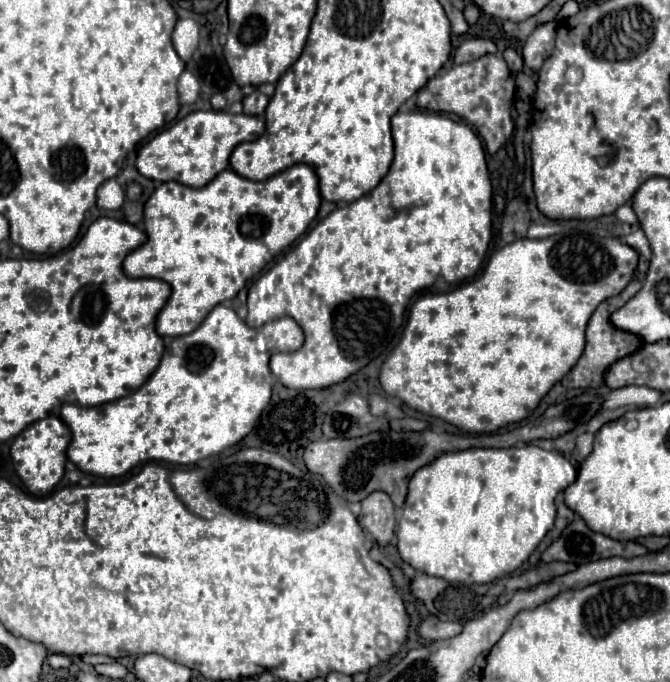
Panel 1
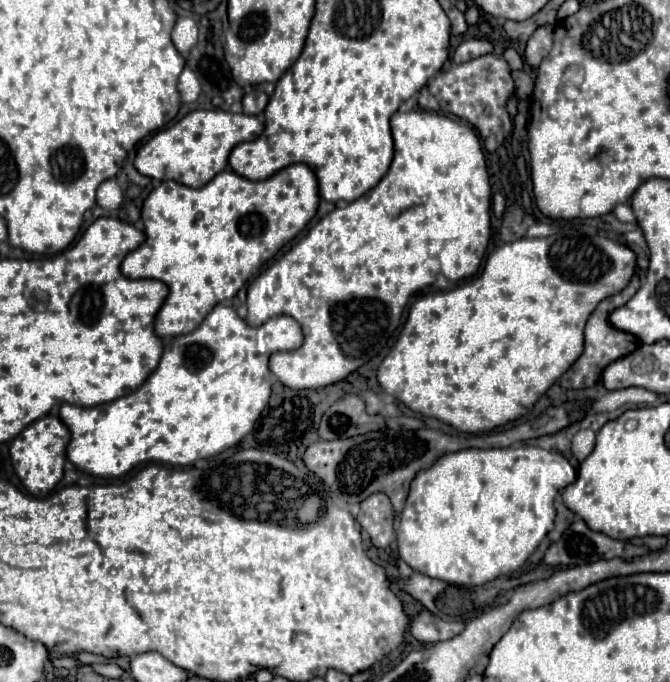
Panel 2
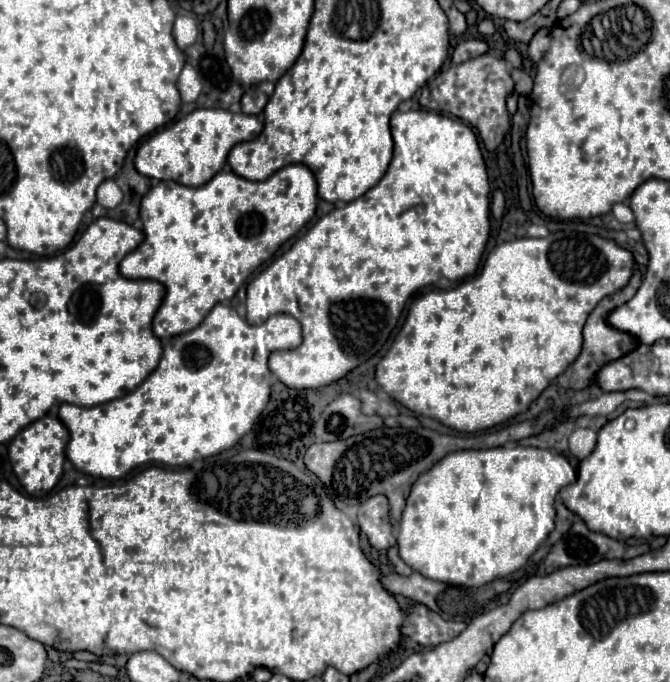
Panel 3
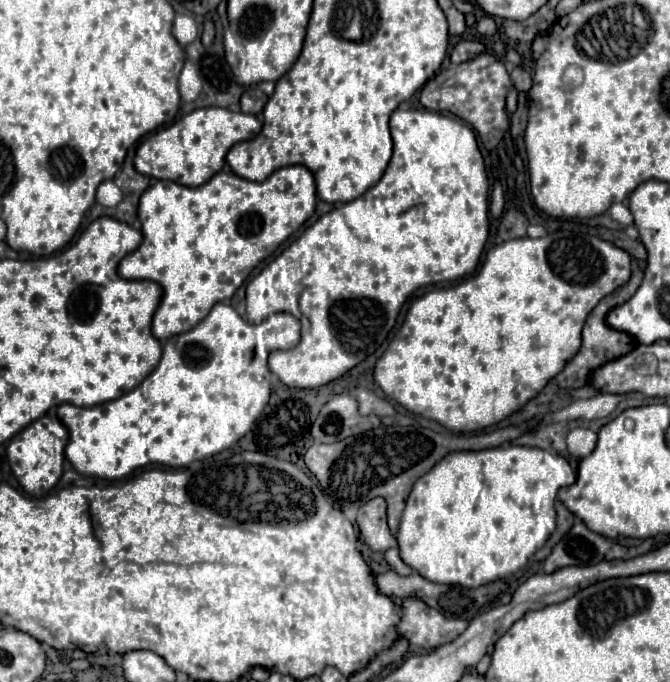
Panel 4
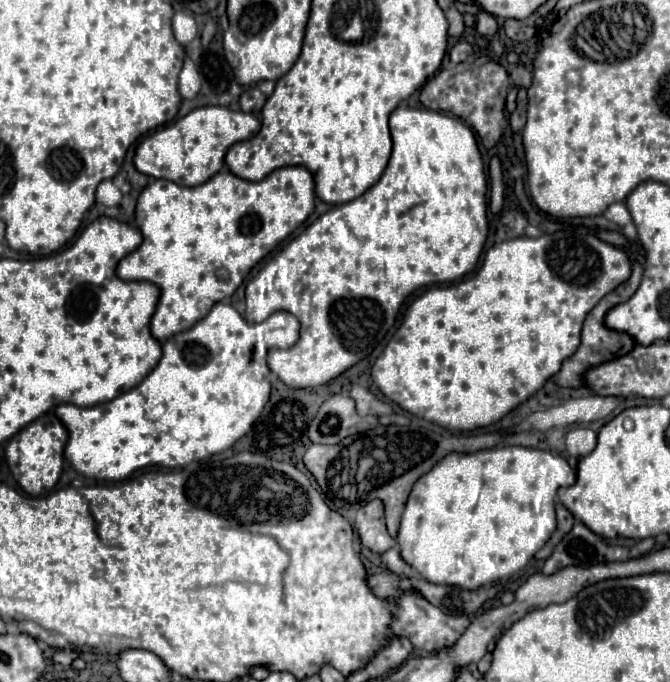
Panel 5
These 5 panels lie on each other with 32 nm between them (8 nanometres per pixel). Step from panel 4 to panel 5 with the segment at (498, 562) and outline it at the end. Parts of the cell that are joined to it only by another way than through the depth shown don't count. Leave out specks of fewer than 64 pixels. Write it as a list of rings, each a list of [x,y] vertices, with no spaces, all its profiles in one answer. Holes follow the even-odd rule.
[[[496,446],[474,454],[452,454],[424,474],[412,488],[402,514],[398,544],[402,558],[428,582],[476,590],[522,570],[556,528],[554,496],[560,486],[576,482],[562,456],[522,446]]]

